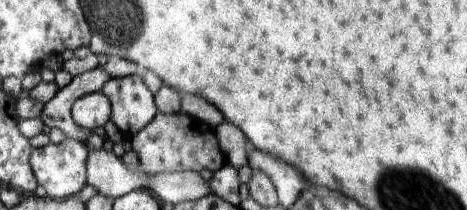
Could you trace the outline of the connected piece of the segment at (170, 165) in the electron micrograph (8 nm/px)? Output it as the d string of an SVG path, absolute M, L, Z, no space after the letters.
M158 112L147 126L130 139L132 151L140 162L139 168L150 177L173 171L199 173L201 170L211 170L214 173L223 166L223 154L217 144L215 127L186 113L166 115Z

